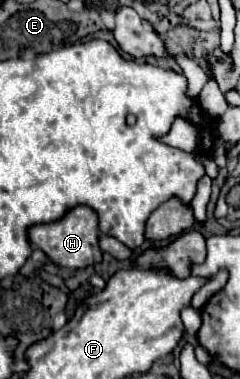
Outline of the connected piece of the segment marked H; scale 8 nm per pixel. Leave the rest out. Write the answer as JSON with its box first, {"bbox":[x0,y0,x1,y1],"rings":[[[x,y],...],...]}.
{"bbox":[29,207,103,269],"rings":[[[75,207],[59,221],[33,225],[29,229],[29,239],[53,263],[67,267],[67,269],[83,269],[87,265],[101,263],[101,259],[103,259],[103,251],[99,247],[99,217],[89,207]]]}

